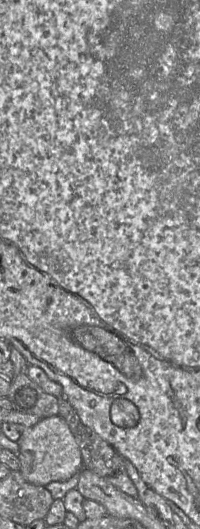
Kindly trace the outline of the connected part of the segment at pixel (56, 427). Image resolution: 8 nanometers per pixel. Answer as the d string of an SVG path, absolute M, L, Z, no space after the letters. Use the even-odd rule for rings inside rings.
M58 415L41 418L35 425L23 430L17 442L19 444L19 472L26 481L34 485L45 487L51 482L66 481L84 468L78 442L66 421Z

